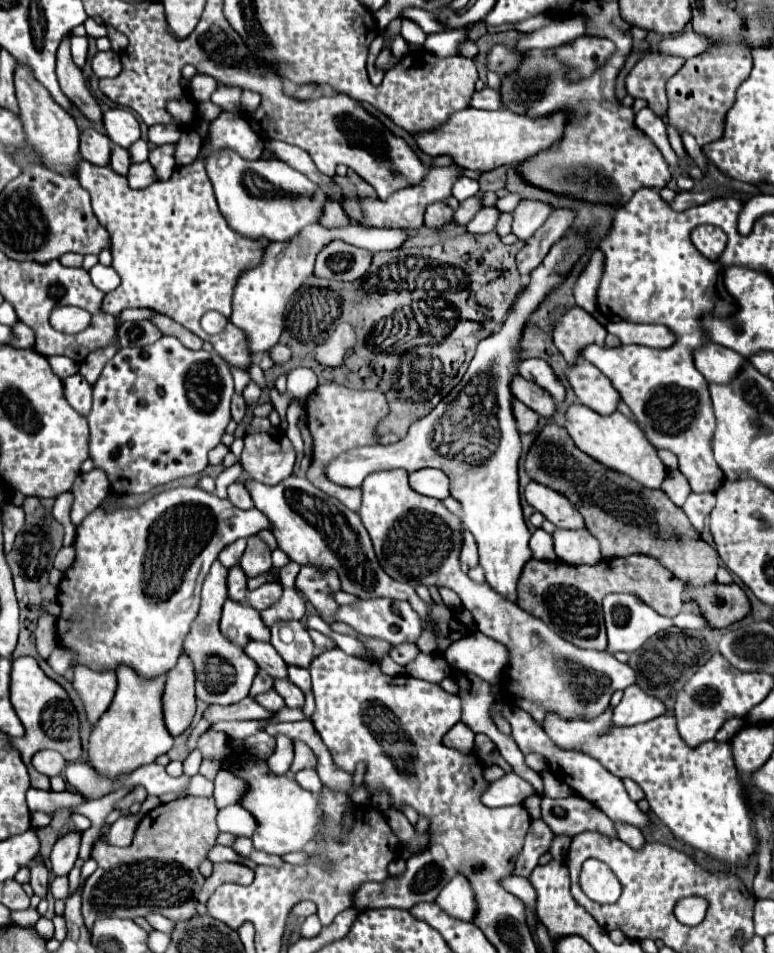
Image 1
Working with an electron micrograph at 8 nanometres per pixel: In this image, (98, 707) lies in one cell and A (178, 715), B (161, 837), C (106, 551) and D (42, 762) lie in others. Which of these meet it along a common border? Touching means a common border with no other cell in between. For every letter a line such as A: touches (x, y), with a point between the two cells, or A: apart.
A: apart
B: apart
C: touches (93, 669)
D: apart

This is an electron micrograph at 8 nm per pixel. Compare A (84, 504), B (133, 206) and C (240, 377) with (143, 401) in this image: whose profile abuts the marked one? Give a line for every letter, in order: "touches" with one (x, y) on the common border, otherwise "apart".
A: touches (105, 476)
B: touches (222, 357)
C: touches (232, 379)

